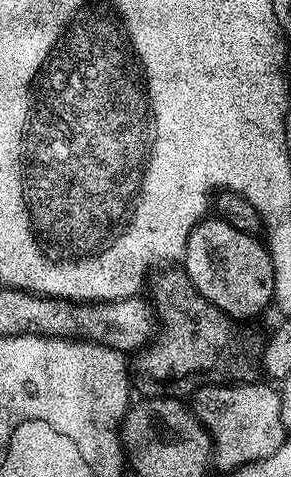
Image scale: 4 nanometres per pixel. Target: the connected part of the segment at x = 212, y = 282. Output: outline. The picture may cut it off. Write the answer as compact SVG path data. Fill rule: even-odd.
M218 218L202 219L200 224L193 227L187 238L183 270L189 276L195 290L199 290L199 294L203 294L207 302L211 302L238 322L249 322L252 316L259 315L268 304L271 304L275 296L275 269L268 247L258 237L235 230L227 221Z

